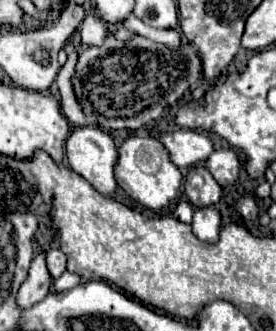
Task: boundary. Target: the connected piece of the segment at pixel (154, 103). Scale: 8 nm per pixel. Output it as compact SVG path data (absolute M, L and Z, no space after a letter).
M108 32L104 46L88 46L80 54L80 70L74 76L76 98L90 124L102 130L138 130L146 122L158 118L164 108L174 106L200 78L202 60L198 50L182 38L182 46L172 50L154 44L148 38L120 42Z

